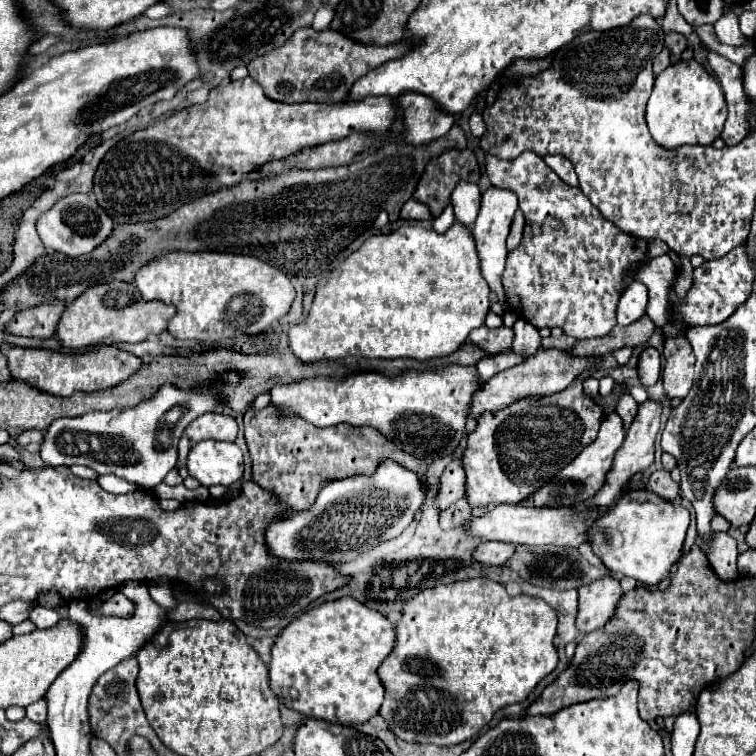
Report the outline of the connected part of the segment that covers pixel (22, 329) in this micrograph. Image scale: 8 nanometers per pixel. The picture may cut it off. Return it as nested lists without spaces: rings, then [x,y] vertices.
[[[46,302],[42,306],[26,308],[14,316],[6,330],[18,336],[36,336],[36,338],[50,338],[56,332],[58,320],[66,310],[66,302]]]

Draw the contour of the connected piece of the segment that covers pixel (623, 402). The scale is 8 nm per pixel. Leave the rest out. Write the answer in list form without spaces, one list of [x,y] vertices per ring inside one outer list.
[[[624,394],[620,400],[618,400],[618,416],[626,422],[624,426],[628,428],[630,424],[632,424],[632,420],[634,420],[634,416],[636,416],[636,412],[638,412],[638,404],[636,404],[636,400],[630,396],[630,394]]]

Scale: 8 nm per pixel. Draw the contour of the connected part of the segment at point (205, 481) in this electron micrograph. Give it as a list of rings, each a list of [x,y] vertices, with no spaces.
[[[196,442],[188,450],[186,468],[188,474],[206,488],[216,484],[230,486],[244,474],[242,450],[230,442]]]

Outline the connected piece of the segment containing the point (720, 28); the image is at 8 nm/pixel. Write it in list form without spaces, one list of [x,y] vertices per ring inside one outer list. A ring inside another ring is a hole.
[[[730,6],[730,12],[724,14],[714,26],[716,26],[716,36],[722,44],[728,46],[742,46],[748,42],[748,38],[740,32],[738,28],[738,14],[742,12],[740,6]]]

